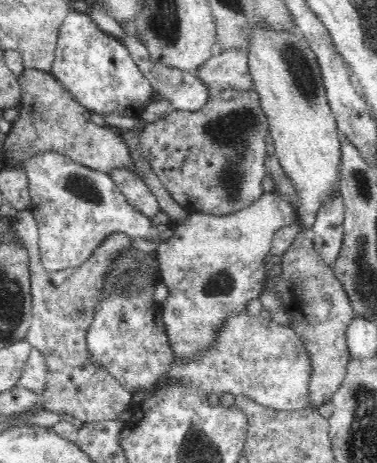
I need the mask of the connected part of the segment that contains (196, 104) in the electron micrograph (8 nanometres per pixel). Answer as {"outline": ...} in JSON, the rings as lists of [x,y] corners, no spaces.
{"outline":[[[120,22],[119,25],[128,35],[124,40],[122,40],[123,44],[127,47],[131,58],[135,61],[135,64],[137,64],[139,69],[141,69],[141,72],[151,81],[158,96],[169,99],[176,110],[197,112],[203,108],[204,104],[207,104],[207,100],[211,97],[209,96],[209,89],[207,89],[207,85],[203,84],[203,81],[199,80],[196,73],[183,72],[182,70],[173,68],[172,66],[155,64],[151,60],[151,55],[149,54],[145,44],[141,43],[141,41],[134,36],[136,33],[134,27],[127,24],[120,24]]]}

